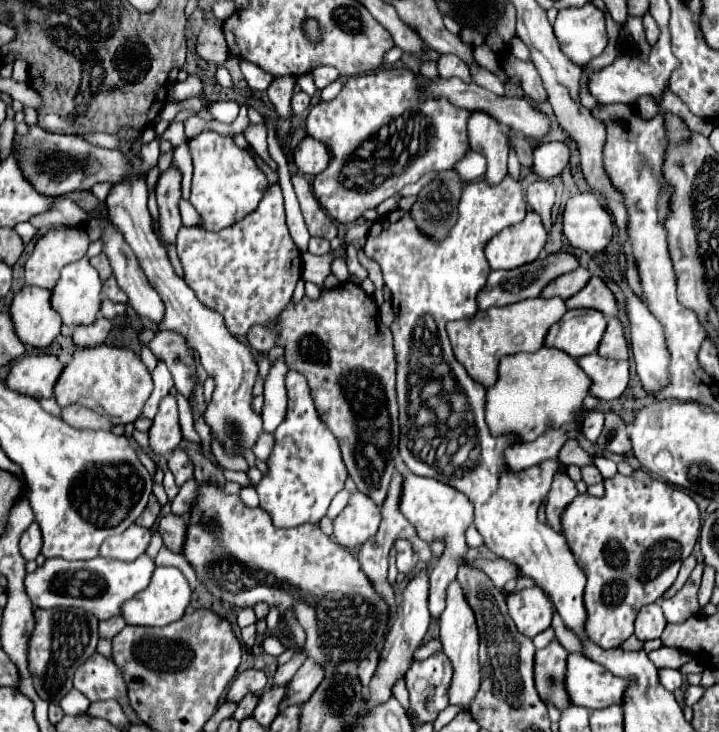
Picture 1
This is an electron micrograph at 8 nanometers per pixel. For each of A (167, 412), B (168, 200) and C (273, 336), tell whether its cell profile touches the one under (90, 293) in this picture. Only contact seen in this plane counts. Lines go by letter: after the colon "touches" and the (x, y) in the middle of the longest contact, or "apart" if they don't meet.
A: apart
B: apart
C: apart

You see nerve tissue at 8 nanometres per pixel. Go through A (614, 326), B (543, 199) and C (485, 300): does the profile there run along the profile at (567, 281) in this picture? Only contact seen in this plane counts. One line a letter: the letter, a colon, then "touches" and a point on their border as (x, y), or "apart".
A: apart
B: apart
C: touches (556, 276)

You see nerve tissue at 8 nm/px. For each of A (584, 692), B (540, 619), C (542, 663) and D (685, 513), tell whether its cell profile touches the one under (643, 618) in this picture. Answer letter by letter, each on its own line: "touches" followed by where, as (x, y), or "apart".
A: apart
B: apart
C: apart
D: touches (638, 612)

